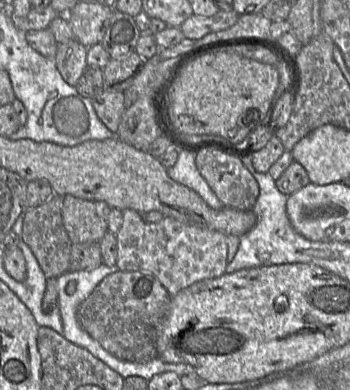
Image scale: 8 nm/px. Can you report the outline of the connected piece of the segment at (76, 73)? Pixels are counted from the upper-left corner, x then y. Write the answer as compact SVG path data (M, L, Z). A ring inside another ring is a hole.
M76 39L57 45L54 61L63 79L71 86L76 86L88 66L87 49Z

